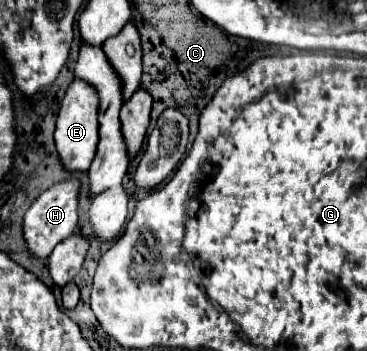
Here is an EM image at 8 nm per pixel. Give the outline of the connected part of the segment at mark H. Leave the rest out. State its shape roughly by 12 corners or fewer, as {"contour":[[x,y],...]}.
{"contour":[[76,177],[44,191],[24,215],[32,257],[48,259],[78,223]]}

